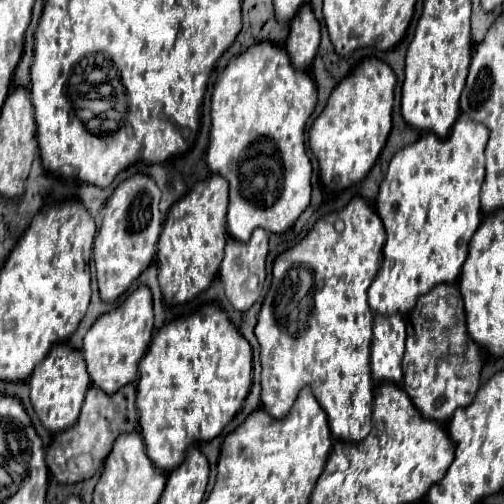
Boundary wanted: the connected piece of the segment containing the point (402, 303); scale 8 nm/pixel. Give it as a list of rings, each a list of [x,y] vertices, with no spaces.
[[[460,115],[450,137],[440,139],[434,133],[424,133],[414,145],[400,149],[388,167],[384,181],[380,183],[380,195],[376,199],[376,211],[386,227],[386,245],[382,267],[368,289],[368,301],[374,313],[394,315],[408,313],[416,299],[428,293],[438,283],[454,283],[462,271],[462,265],[468,257],[468,243],[482,221],[480,213],[480,185],[486,173],[486,143],[488,129],[480,123],[474,123],[468,115]]]

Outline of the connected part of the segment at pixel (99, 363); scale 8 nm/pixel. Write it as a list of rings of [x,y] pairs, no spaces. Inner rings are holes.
[[[140,285],[128,299],[114,311],[102,315],[84,337],[84,361],[94,387],[106,395],[116,393],[120,387],[132,383],[138,377],[138,363],[144,357],[154,333],[154,313],[152,313],[152,293],[146,285]]]

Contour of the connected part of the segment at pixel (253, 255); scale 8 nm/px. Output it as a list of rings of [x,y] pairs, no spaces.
[[[256,229],[250,241],[234,241],[228,239],[224,259],[220,265],[220,279],[226,289],[226,297],[236,311],[248,311],[260,297],[264,279],[266,279],[266,257],[268,257],[268,233],[264,229]]]

